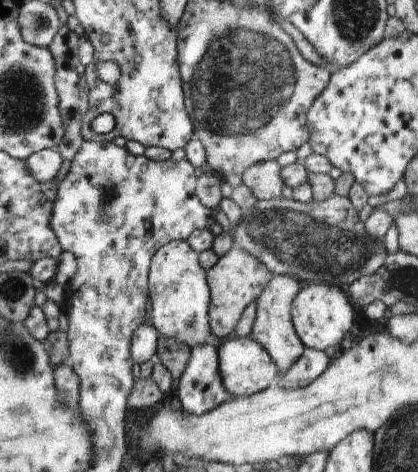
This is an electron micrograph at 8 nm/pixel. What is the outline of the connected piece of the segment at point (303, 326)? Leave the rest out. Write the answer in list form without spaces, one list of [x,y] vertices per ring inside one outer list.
[[[311,282],[307,287],[300,289],[293,300],[290,316],[303,345],[318,350],[340,345],[345,333],[348,333],[355,323],[355,311],[352,305],[347,294],[339,286]]]

